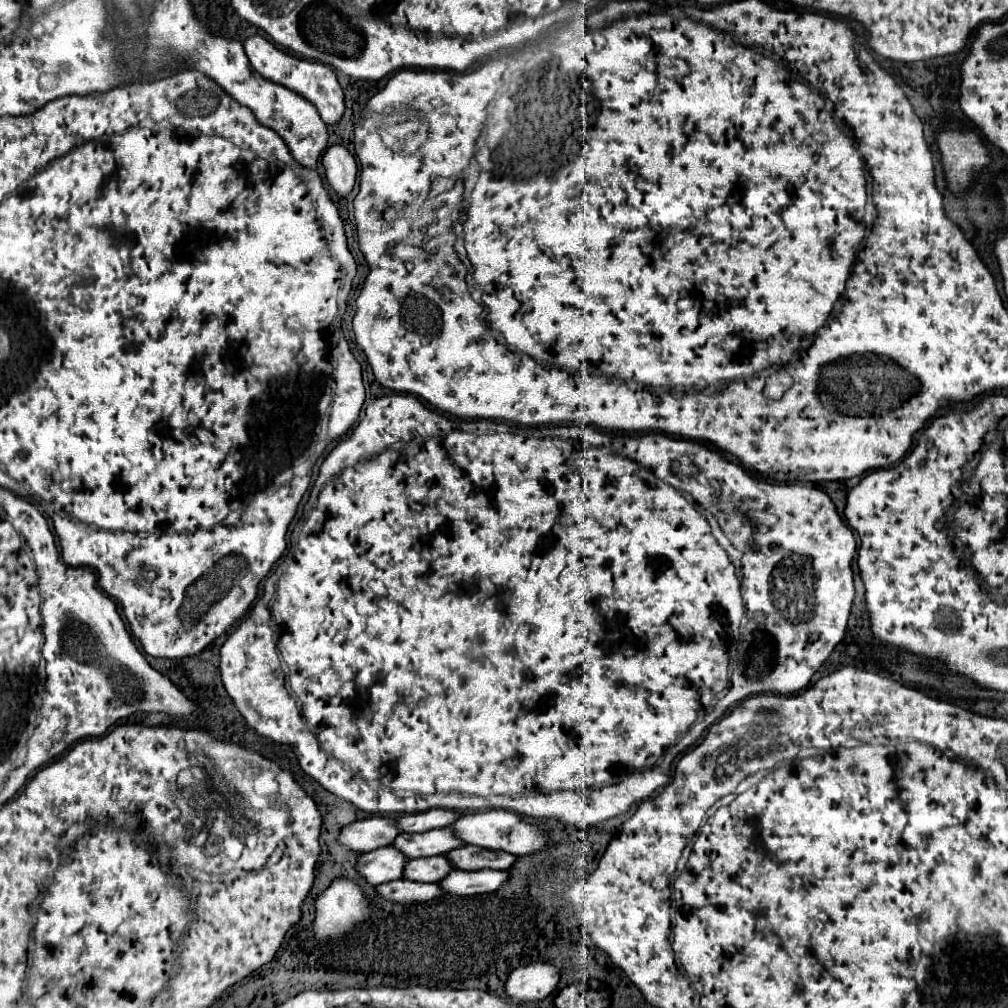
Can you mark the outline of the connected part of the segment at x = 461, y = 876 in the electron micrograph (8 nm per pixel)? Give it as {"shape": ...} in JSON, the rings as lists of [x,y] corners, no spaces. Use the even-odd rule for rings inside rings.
{"shape":[[[451,870],[447,878],[439,880],[439,886],[445,894],[453,896],[475,896],[475,894],[487,894],[497,890],[501,884],[505,884],[507,872],[495,872],[495,870],[477,870],[477,872],[465,872],[465,870]]]}

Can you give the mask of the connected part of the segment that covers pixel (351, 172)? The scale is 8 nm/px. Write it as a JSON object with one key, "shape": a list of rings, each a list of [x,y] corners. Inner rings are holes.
{"shape":[[[331,146],[323,154],[323,166],[329,186],[341,196],[349,196],[355,186],[357,164],[345,146]]]}

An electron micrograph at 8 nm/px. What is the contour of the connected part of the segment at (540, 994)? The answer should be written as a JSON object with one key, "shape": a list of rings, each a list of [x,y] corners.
{"shape":[[[533,962],[509,974],[509,980],[505,982],[505,992],[511,1002],[533,1004],[547,998],[555,990],[557,982],[559,970],[553,964]]]}

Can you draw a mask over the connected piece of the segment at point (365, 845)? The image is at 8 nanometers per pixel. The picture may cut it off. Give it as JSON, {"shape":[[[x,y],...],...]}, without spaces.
{"shape":[[[373,816],[365,820],[355,820],[341,828],[337,842],[353,852],[371,852],[375,848],[389,846],[397,838],[399,830],[395,830],[393,818]]]}

